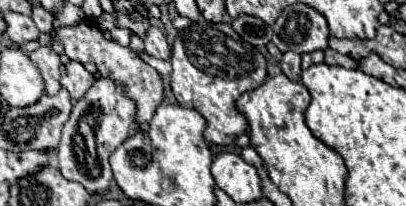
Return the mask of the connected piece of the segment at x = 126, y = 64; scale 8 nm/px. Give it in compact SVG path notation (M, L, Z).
M83 19L73 27L59 27L57 39L63 45L65 55L69 59L79 61L83 65L85 65L85 61L91 61L97 65L97 75L111 77L113 81L121 83L125 93L131 99L135 99L135 103L137 103L137 125L147 127L147 121L155 113L155 107L163 101L163 83L161 83L159 73L153 67L149 67L145 61L141 61L133 49L123 47L117 41L105 39L101 29L97 27L97 23L93 23L89 19Z

